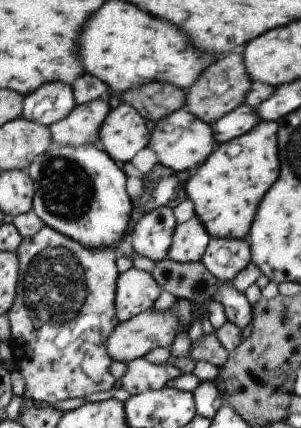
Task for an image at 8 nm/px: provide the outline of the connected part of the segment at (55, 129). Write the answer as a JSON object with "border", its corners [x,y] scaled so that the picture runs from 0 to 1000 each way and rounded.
{"border":[[[336,231],[252,243],[209,280],[159,294],[166,325],[203,341],[326,339],[322,313],[365,255]]]}

